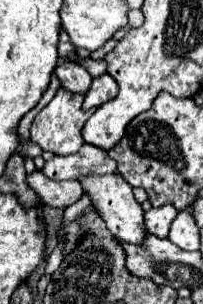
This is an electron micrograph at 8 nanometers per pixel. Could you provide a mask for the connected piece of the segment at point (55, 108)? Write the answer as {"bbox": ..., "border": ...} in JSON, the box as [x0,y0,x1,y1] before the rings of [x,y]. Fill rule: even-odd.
{"bbox":[30,88,94,156],"border":[[[60,88],[56,92],[56,96],[48,102],[48,106],[42,108],[38,112],[38,116],[34,118],[34,122],[30,126],[30,138],[32,138],[32,142],[36,142],[42,150],[50,150],[52,154],[60,154],[60,156],[78,152],[78,148],[84,144],[84,140],[82,140],[82,128],[84,128],[86,120],[94,112],[94,110],[88,110],[88,112],[82,110],[82,102],[84,102],[82,94],[72,94],[72,92],[64,90],[64,88]]]}

